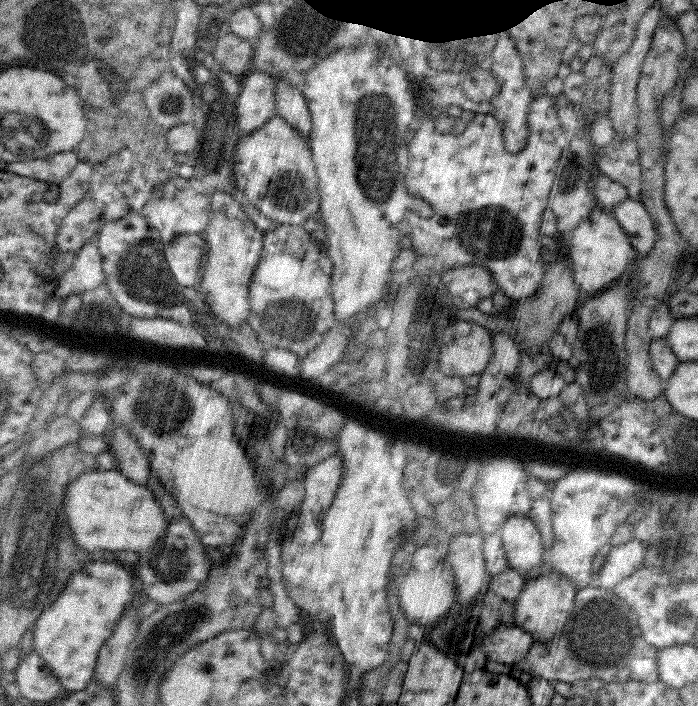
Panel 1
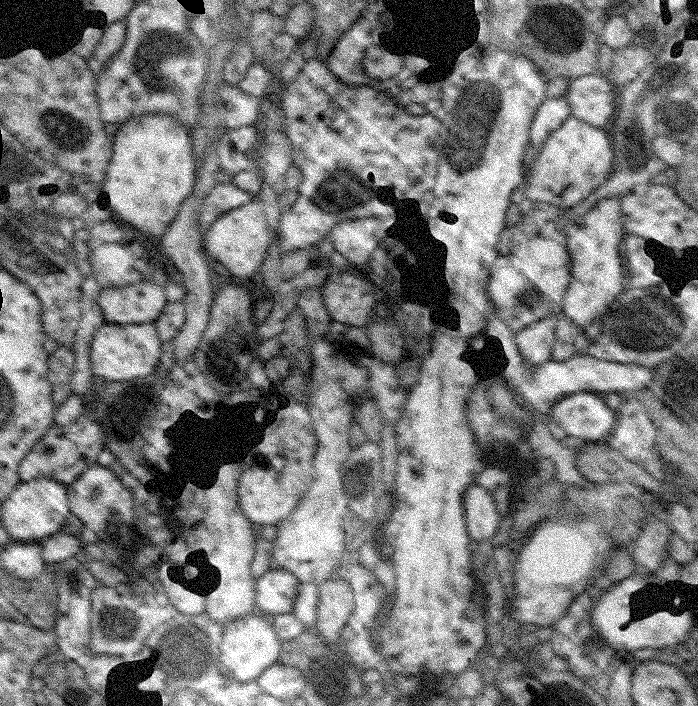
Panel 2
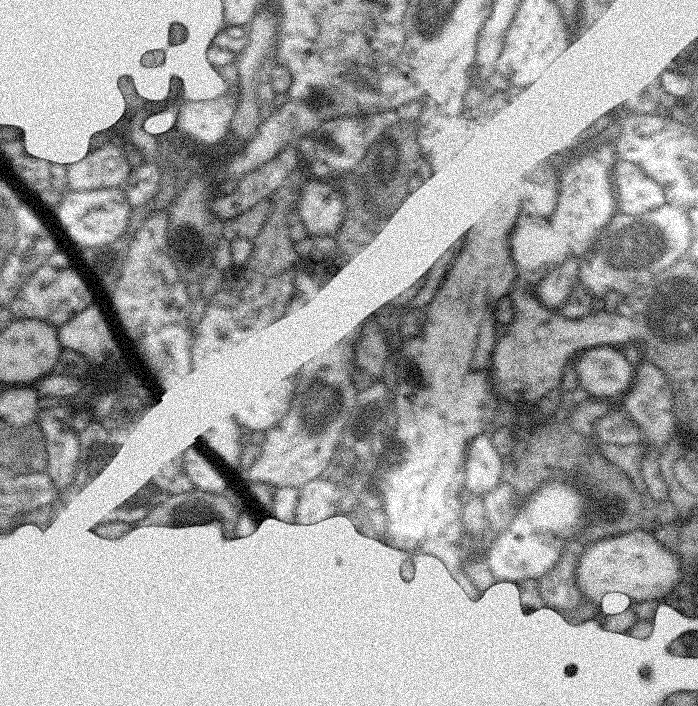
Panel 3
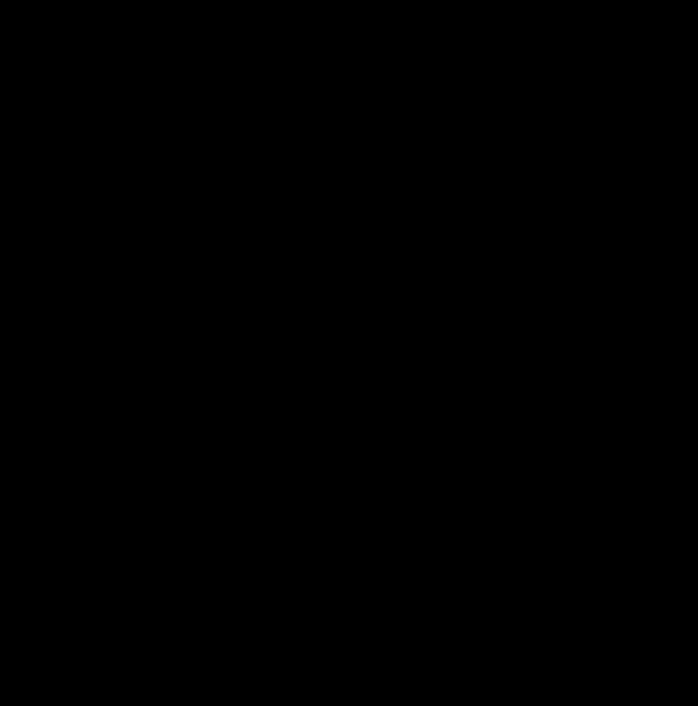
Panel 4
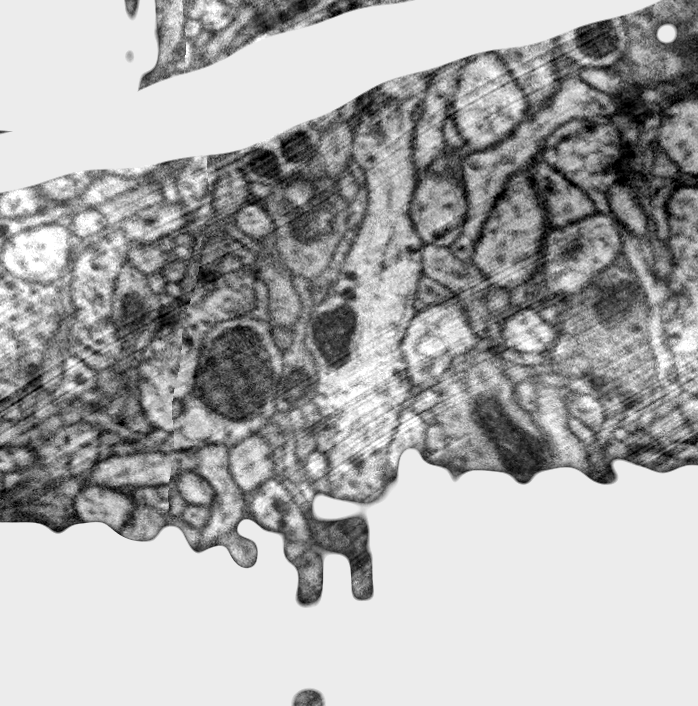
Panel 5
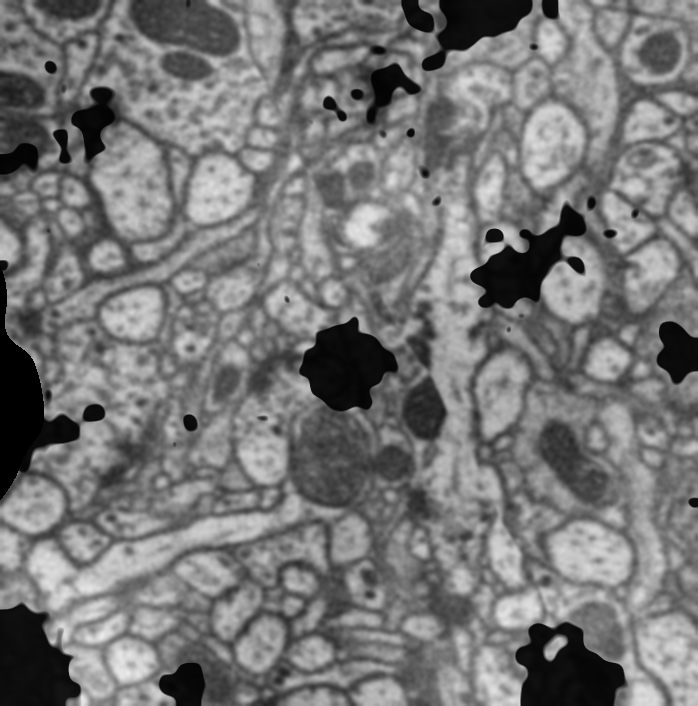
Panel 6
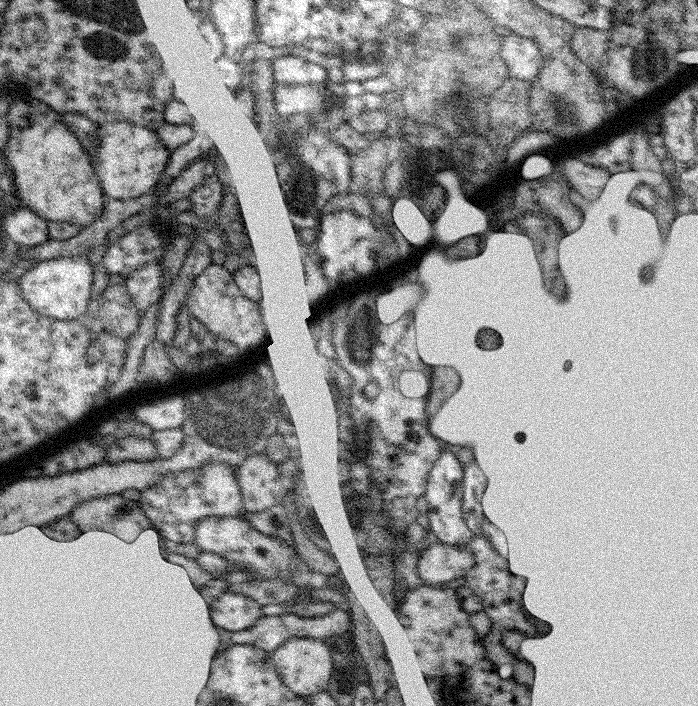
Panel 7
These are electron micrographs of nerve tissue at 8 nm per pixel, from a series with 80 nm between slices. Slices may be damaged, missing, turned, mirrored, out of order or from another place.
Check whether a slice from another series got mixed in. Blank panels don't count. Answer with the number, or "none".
none

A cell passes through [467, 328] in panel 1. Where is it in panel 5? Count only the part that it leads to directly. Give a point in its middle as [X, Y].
[252, 219]

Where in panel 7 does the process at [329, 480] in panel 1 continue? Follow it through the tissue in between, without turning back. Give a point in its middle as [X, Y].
[444, 491]

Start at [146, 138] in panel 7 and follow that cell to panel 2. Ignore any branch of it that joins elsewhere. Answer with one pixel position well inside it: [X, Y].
[240, 238]

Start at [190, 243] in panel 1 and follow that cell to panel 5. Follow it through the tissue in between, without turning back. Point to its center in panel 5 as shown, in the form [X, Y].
[566, 202]

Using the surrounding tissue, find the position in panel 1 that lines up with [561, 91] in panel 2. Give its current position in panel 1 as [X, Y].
[291, 94]

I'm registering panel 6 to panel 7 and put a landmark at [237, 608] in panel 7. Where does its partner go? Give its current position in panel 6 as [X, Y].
[318, 653]

